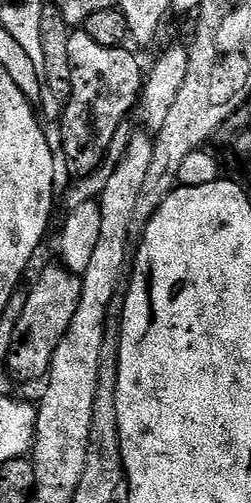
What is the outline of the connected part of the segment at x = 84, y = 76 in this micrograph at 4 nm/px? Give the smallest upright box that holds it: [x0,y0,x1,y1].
[58,31,146,178]

